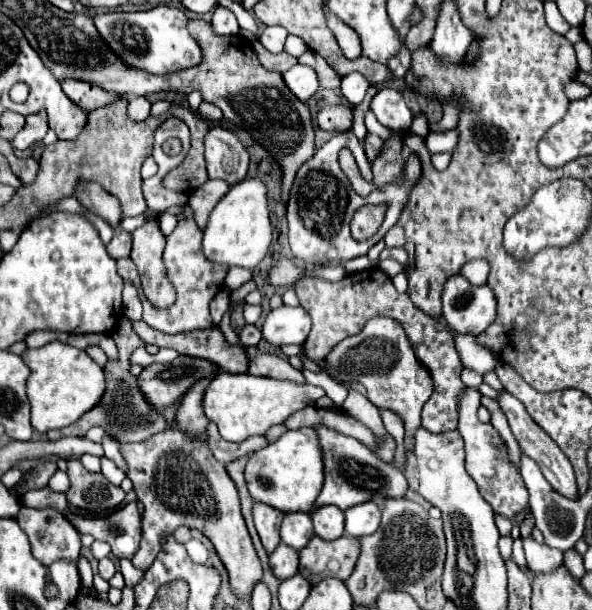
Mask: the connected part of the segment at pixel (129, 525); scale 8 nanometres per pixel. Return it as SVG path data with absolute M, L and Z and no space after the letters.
M135 502L101 520L75 516L71 512L67 516L81 534L91 534L95 540L107 542L113 548L113 556L117 558L133 558L139 550L141 514Z

